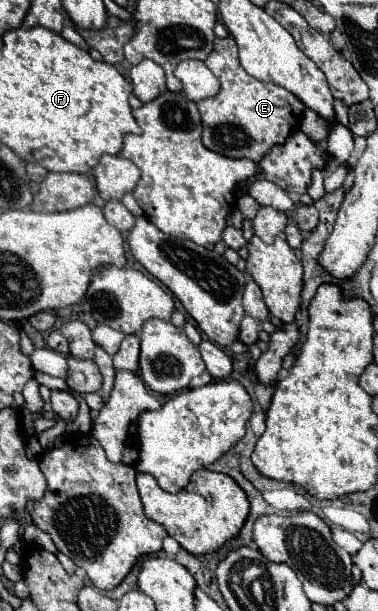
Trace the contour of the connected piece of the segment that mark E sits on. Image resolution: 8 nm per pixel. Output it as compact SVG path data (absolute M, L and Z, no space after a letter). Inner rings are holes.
M232 37L216 39L214 51L204 63L220 79L220 93L198 103L204 127L202 143L206 149L224 157L250 159L258 163L272 145L284 143L288 133L298 127L298 117L302 117L304 111L300 99L280 85L262 83L248 75L238 61L236 41Z

